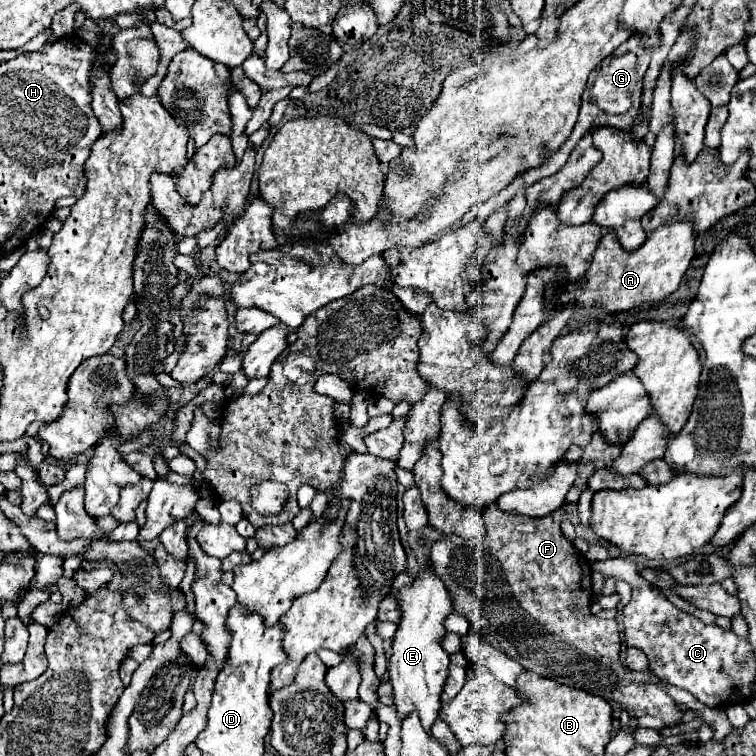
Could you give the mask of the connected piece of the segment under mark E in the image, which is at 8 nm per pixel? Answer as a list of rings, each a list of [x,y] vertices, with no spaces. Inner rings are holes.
[[[428,565],[418,573],[416,581],[402,589],[400,595],[402,619],[394,635],[392,655],[388,661],[388,675],[392,683],[392,703],[398,719],[406,719],[410,713],[418,713],[422,727],[430,733],[432,723],[440,711],[440,693],[448,677],[448,653],[440,647],[440,639],[446,635],[444,619],[452,613],[452,603],[444,583],[432,573]]]

